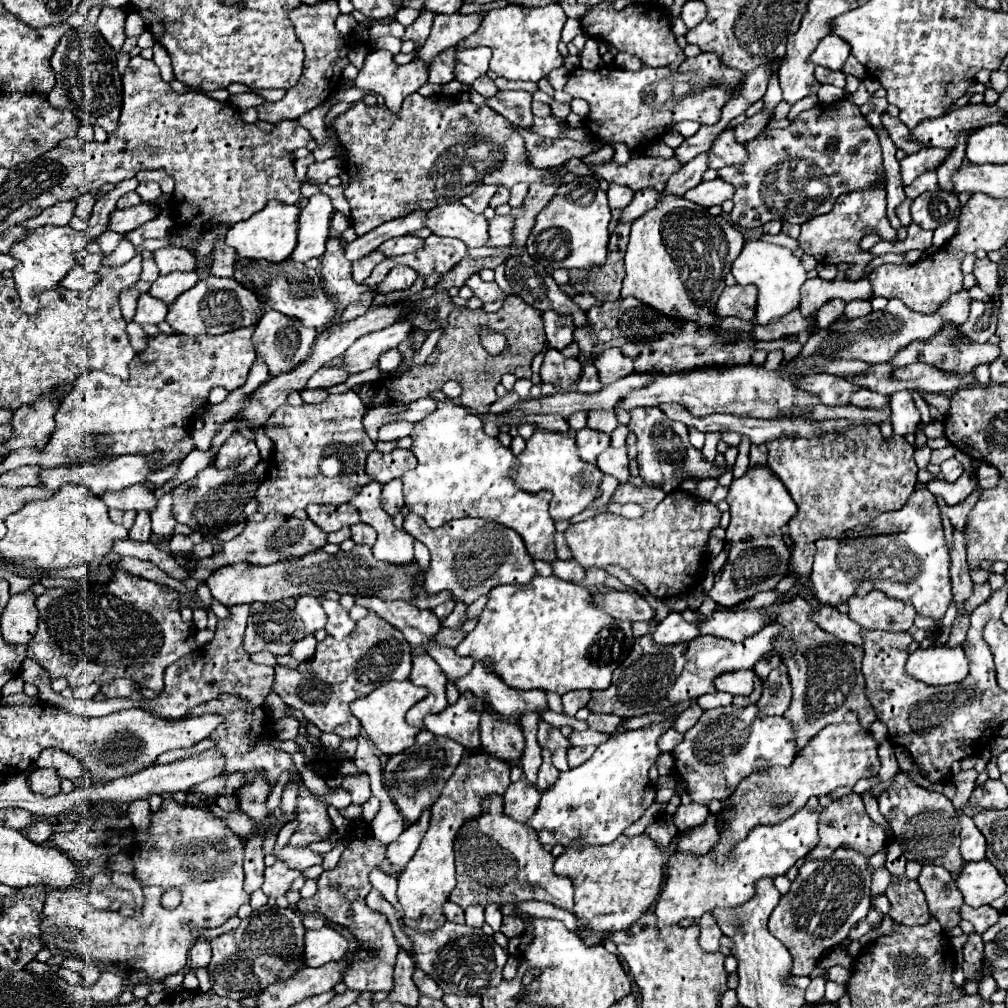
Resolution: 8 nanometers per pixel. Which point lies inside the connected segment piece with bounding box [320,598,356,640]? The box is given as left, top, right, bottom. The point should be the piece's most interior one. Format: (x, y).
(339, 625)

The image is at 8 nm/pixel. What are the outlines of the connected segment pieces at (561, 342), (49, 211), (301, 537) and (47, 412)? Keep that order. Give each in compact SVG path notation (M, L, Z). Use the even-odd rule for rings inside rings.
M548 310L544 312L544 330L548 344L556 350L562 350L572 342L572 332L576 330L576 326L572 316Z
M76 200L60 202L60 204L52 206L52 208L46 208L42 214L24 220L22 226L24 226L24 228L38 228L38 226L46 226L46 224L66 226L66 224L70 222L70 218L74 216L74 206L76 206Z
M288 518L270 538L268 546L278 550L282 558L304 556L308 552L320 550L326 544L326 532L320 530L312 520Z
M44 398L38 400L34 406L22 406L12 416L12 428L14 436L8 440L6 450L14 452L20 448L38 448L42 450L44 444L48 444L56 424L54 414L58 410L58 404Z

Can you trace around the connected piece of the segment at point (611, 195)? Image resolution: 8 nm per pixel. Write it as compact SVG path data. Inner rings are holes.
M610 184L608 188L608 202L610 202L610 208L626 208L630 202L632 202L632 196L634 196L634 190L626 188L626 186L618 186L618 184Z

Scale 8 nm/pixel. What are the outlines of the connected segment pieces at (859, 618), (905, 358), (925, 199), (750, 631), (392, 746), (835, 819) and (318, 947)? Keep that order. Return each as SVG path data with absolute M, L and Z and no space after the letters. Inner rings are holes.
M872 590L866 596L852 596L848 600L850 618L866 630L888 630L904 632L910 630L916 618L912 604L888 598L880 590Z
M944 326L944 330L932 338L932 340L924 340L924 342L914 342L906 348L902 348L898 352L898 356L892 360L894 366L908 366L912 362L926 362L926 364L934 364L946 372L958 372L958 374L970 374L976 366L980 364L990 364L992 360L996 360L996 356L1000 356L1000 348L994 344L974 344L968 338L962 338L958 334L956 326Z
M924 192L910 206L912 220L924 230L936 230L938 226L946 224L952 218L958 204L960 202L958 202L958 198L954 194L948 194L948 192Z
M718 610L700 622L698 628L700 634L712 634L730 642L740 642L748 636L754 636L764 626L766 618L770 616L762 614L760 610Z
M404 680L404 682L392 682L392 684L384 684L380 688L376 688L376 692L370 692L368 696L360 698L360 700L354 700L352 702L352 714L362 722L362 728L364 732L368 734L368 738L374 742L374 746L386 754L386 756L396 756L404 750L408 750L414 740L416 740L416 734L420 732L420 728L416 726L410 726L406 722L406 712L416 704L420 702L422 698L426 698L426 688L418 688L414 686L410 680Z
M846 794L846 796L838 798L836 802L832 802L828 808L824 808L824 816L820 816L820 832L818 834L820 834L820 842L806 856L806 860L828 858L842 844L852 848L852 850L858 850L866 858L870 858L874 852L878 852L886 844L884 830L876 822L872 822L872 818L866 814L864 802L862 802L862 798L858 794Z
M324 926L322 930L308 930L304 936L306 966L322 966L332 960L342 960L346 954L348 954L348 940L342 938L330 926Z

